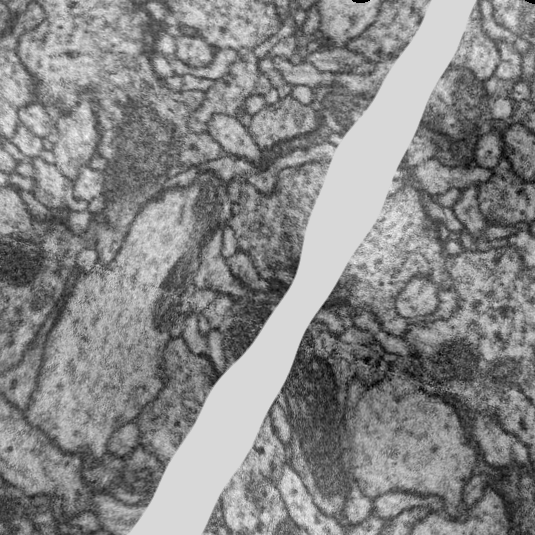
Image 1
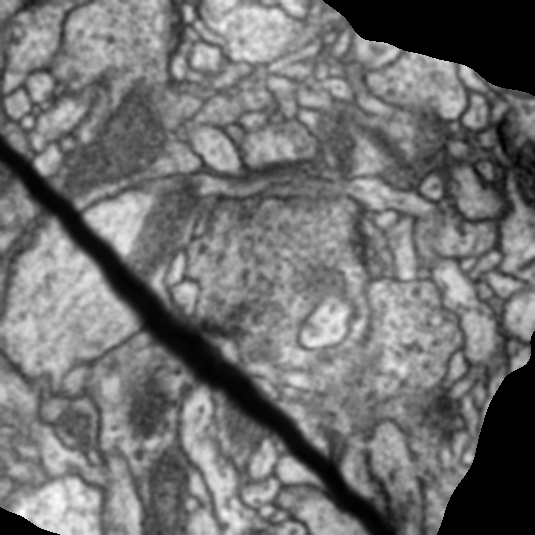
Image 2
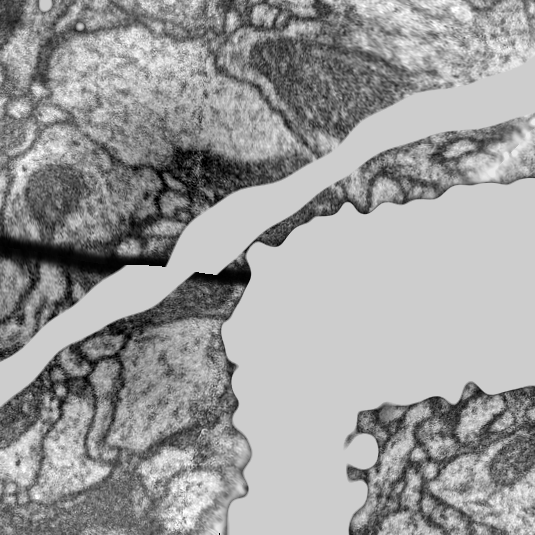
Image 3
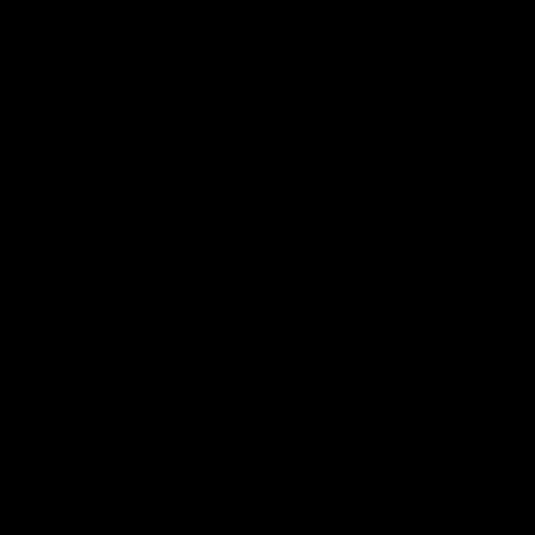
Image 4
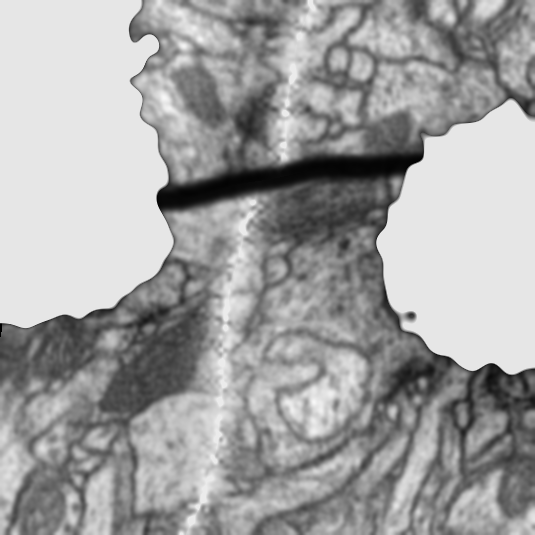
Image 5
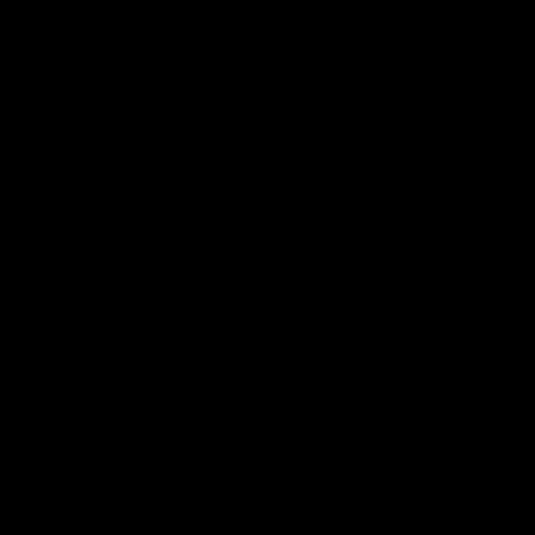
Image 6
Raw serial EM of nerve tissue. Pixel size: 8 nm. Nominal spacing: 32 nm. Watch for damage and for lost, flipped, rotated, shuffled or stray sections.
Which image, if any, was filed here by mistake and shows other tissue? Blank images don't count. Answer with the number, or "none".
none

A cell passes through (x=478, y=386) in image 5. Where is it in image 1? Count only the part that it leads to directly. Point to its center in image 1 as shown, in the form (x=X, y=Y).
(x=532, y=154)

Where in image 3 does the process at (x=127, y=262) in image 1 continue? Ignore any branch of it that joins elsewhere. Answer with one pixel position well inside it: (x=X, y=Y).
(x=139, y=97)

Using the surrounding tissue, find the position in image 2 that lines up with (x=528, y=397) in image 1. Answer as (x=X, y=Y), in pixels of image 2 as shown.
(x=406, y=447)

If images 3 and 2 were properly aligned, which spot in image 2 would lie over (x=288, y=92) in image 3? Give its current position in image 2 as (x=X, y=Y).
(x=120, y=171)

